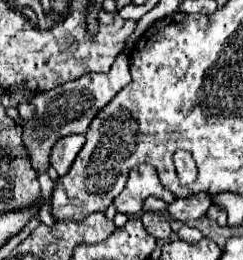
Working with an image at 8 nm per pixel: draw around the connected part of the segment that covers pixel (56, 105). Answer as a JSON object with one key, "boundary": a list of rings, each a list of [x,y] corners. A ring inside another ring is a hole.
{"boundary":[[[120,53],[112,65],[112,69],[108,73],[96,75],[84,75],[76,81],[64,83],[48,93],[40,93],[36,97],[30,99],[30,105],[34,105],[34,115],[30,119],[24,121],[22,129],[22,143],[26,145],[28,157],[34,165],[34,169],[38,173],[46,173],[50,167],[50,151],[56,145],[58,139],[66,137],[66,135],[74,135],[74,133],[86,133],[90,121],[98,115],[98,111],[112,101],[112,97],[124,89],[130,83],[130,69],[128,69],[128,53]]]}

